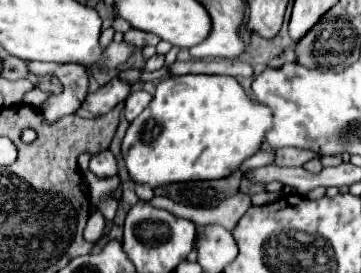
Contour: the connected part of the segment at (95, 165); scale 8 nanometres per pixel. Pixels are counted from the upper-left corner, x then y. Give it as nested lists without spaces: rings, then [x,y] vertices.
[[[100,151],[100,153],[92,155],[92,159],[90,159],[90,171],[96,173],[100,179],[116,175],[118,167],[116,167],[114,155],[110,151]]]

